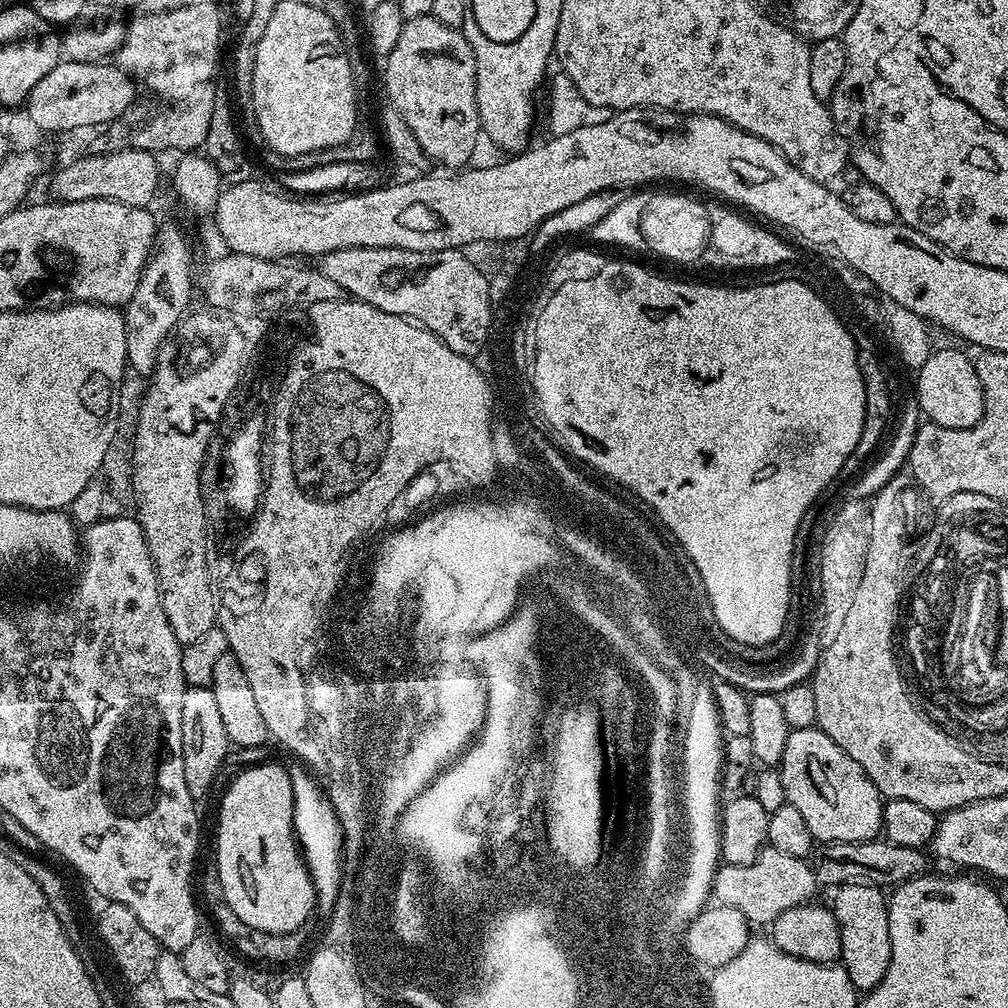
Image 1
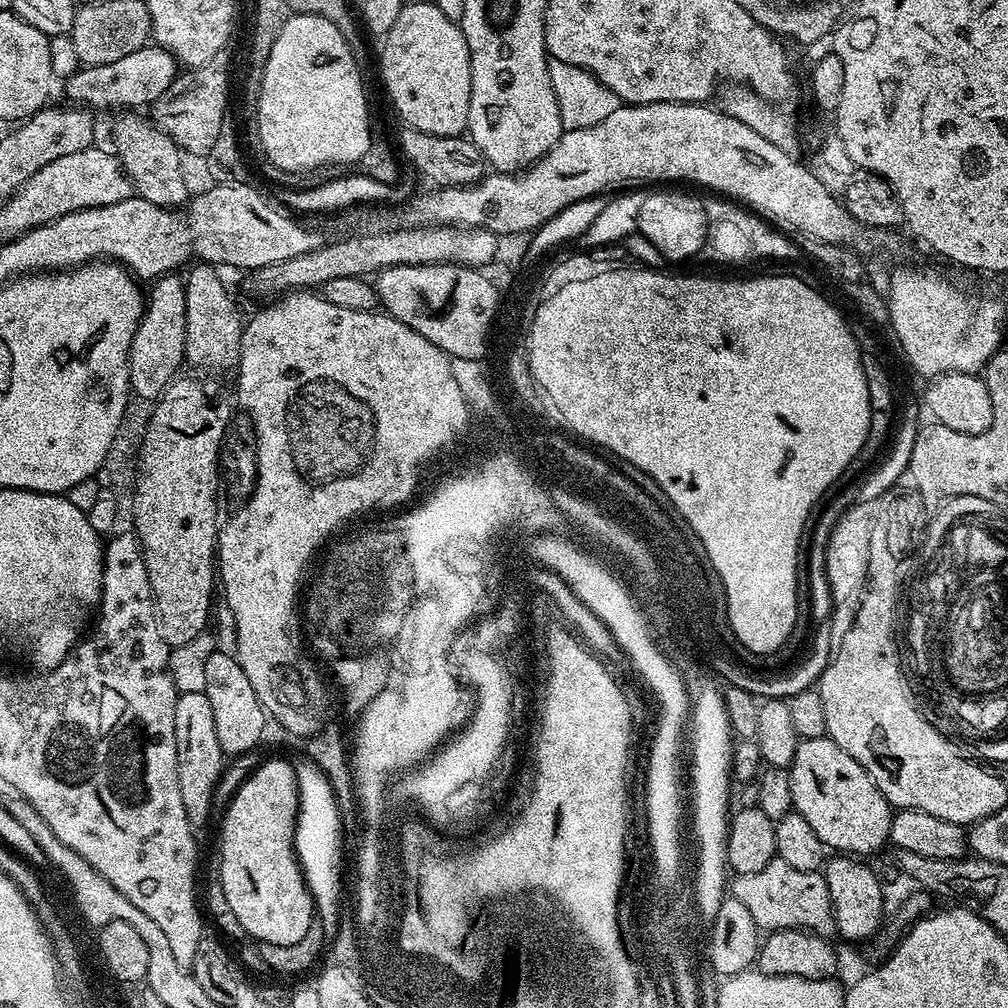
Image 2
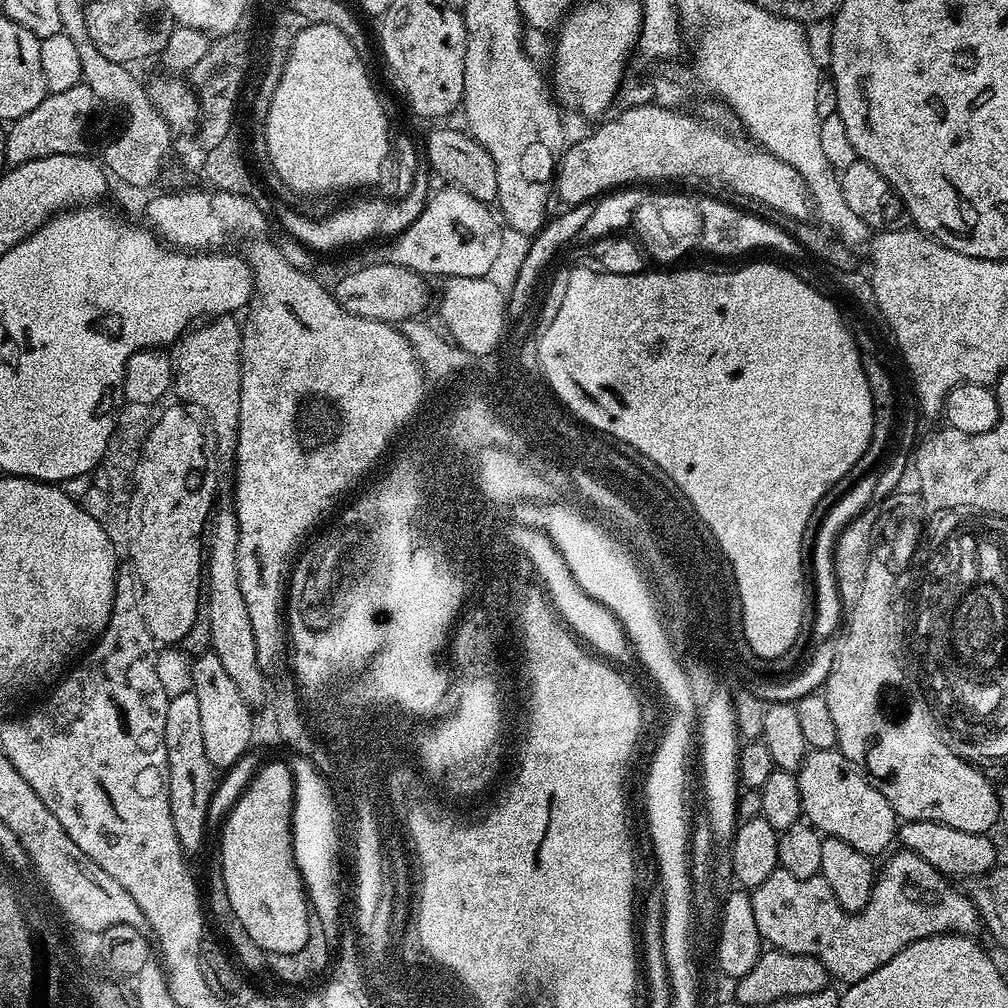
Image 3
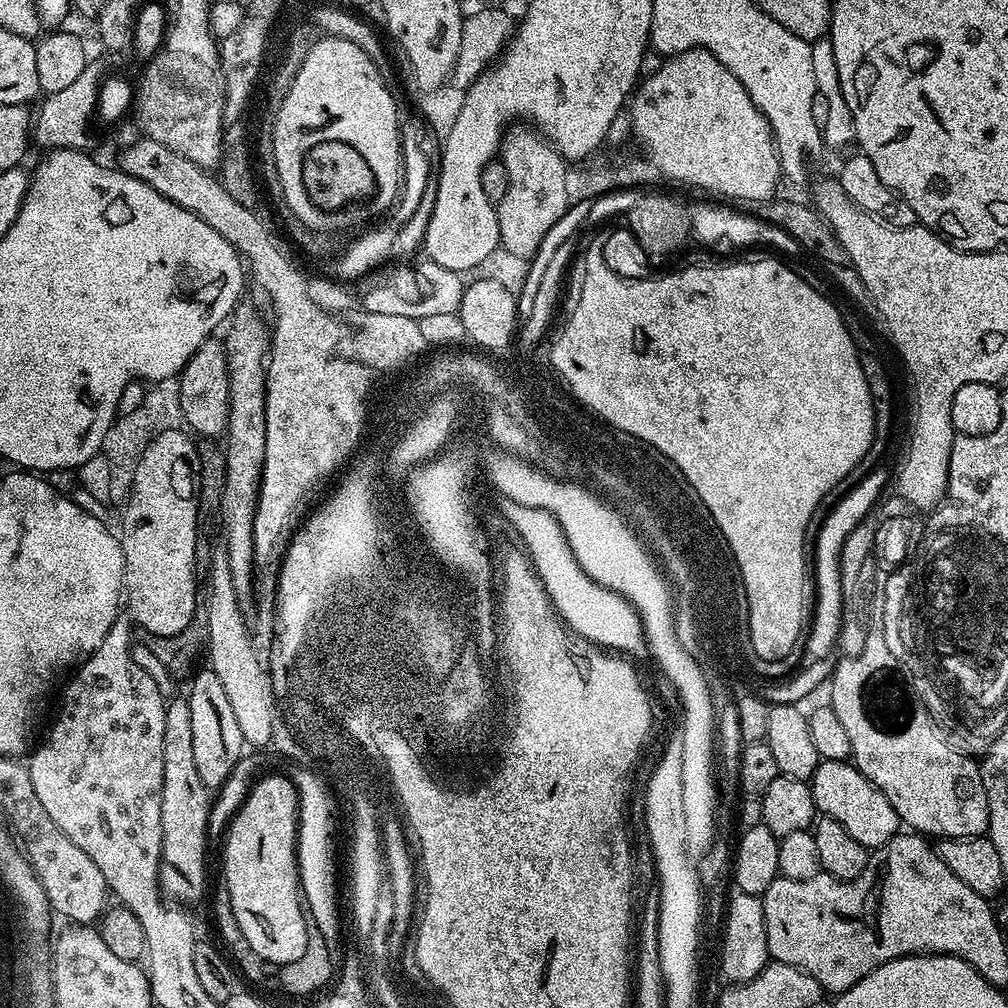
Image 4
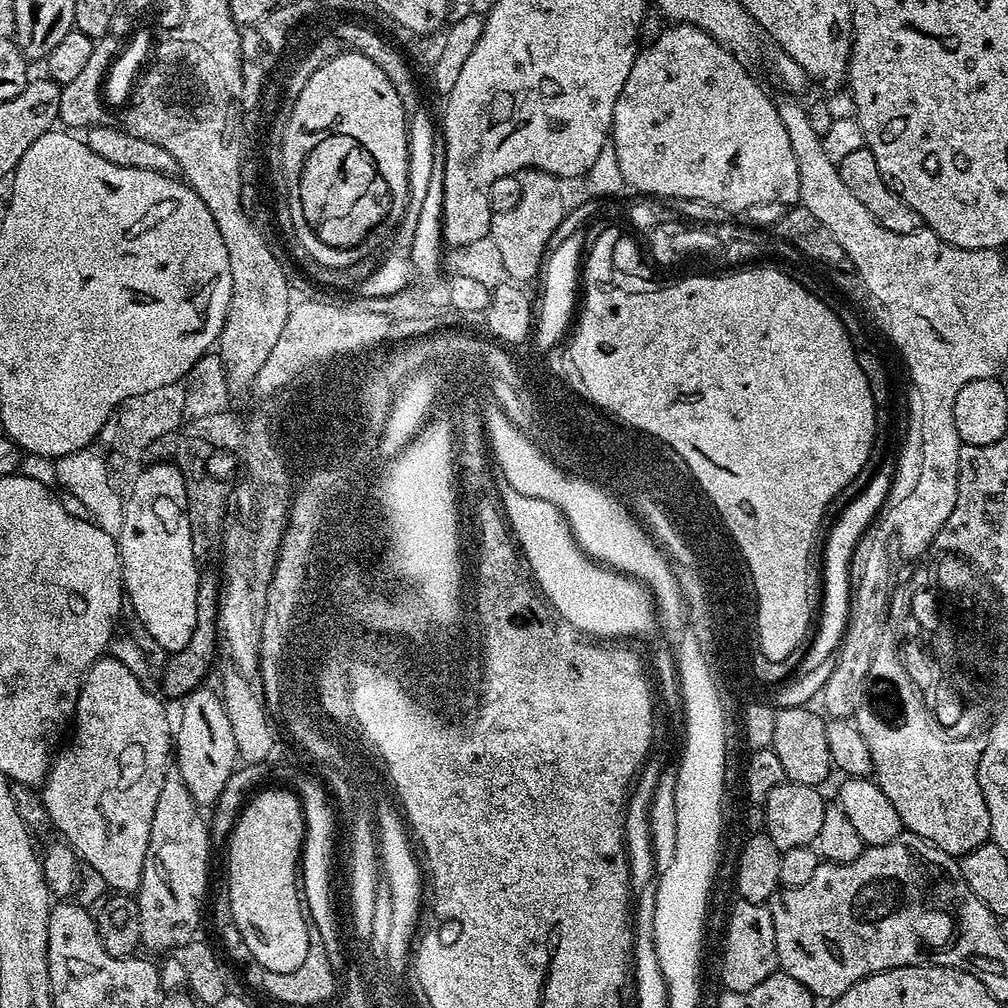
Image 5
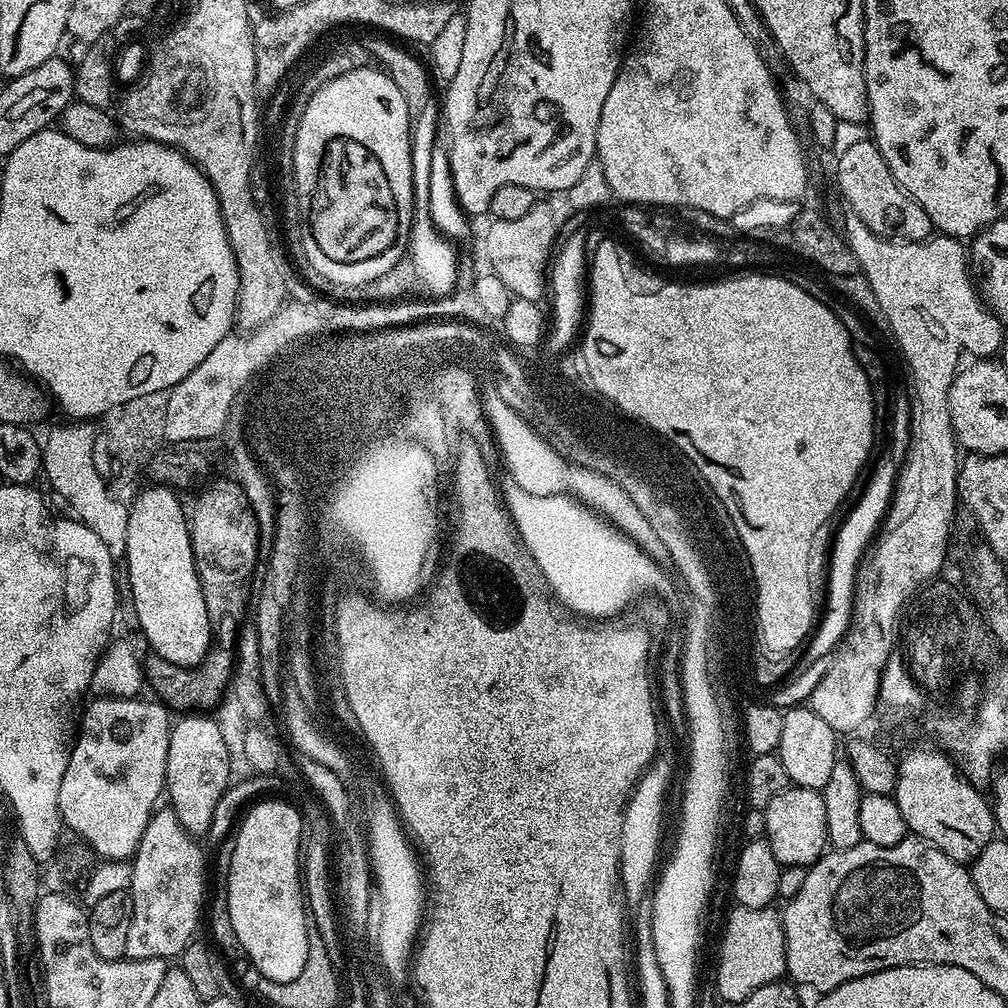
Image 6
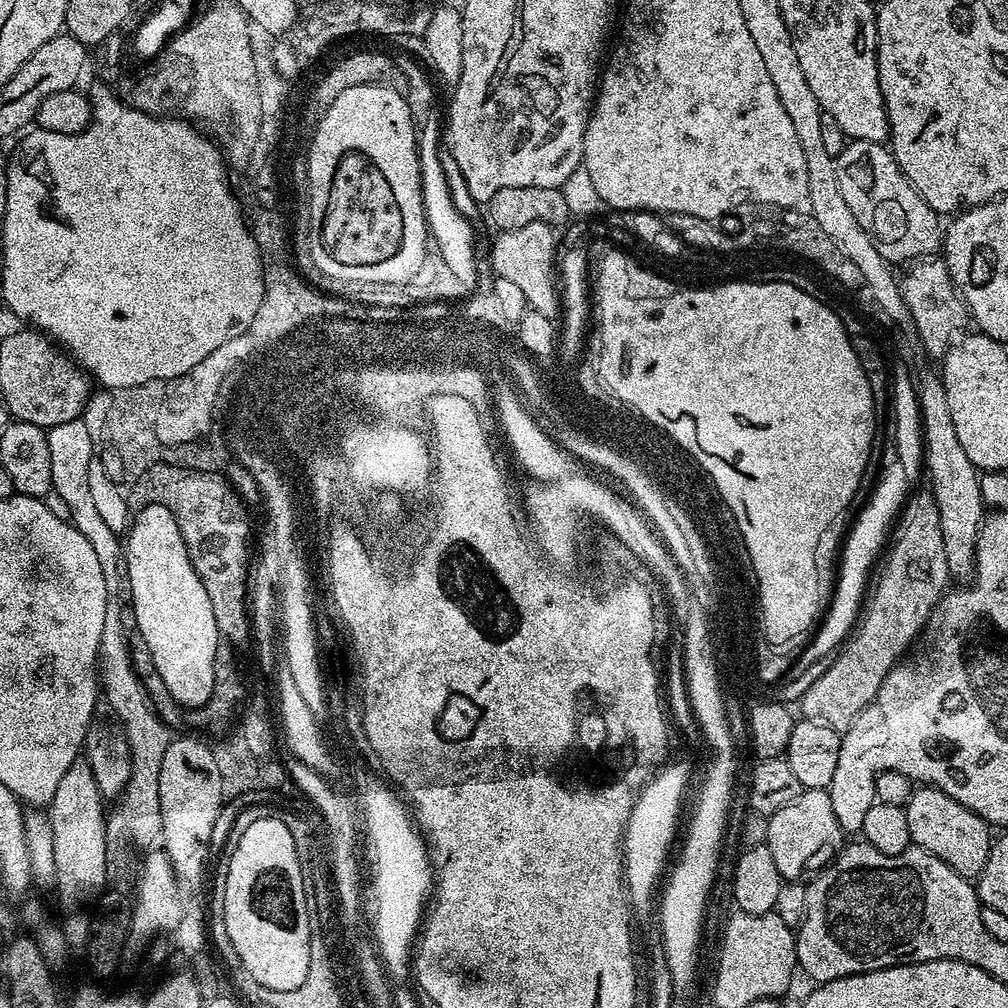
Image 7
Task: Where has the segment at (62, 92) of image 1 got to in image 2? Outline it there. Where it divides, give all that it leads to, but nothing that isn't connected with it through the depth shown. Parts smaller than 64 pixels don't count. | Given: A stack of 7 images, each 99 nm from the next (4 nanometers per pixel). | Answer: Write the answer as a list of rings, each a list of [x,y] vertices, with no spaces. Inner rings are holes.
[[[145,46],[118,62],[79,69],[68,80],[68,96],[73,105],[89,110],[135,109],[150,106],[178,75],[178,61],[166,48]]]

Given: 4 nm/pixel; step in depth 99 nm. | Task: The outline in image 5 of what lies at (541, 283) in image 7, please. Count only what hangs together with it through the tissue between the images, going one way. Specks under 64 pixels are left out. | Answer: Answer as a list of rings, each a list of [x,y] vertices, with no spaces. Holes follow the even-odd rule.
[[[525,171],[522,176],[522,202],[518,202],[514,210],[506,210],[503,214],[493,212],[490,237],[497,244],[509,281],[525,282],[541,275],[551,235],[570,209],[568,184],[569,177],[556,176],[553,172]]]

